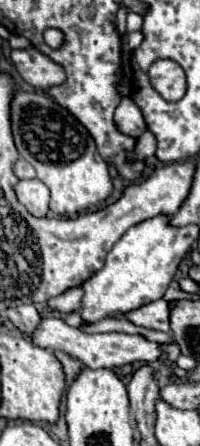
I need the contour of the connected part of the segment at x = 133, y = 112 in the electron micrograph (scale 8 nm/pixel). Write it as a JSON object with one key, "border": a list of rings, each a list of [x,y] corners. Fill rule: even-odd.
{"border":[[[123,97],[121,99],[121,105],[115,111],[115,123],[117,123],[117,127],[125,135],[131,135],[131,137],[139,137],[147,129],[141,109],[129,97]]]}

